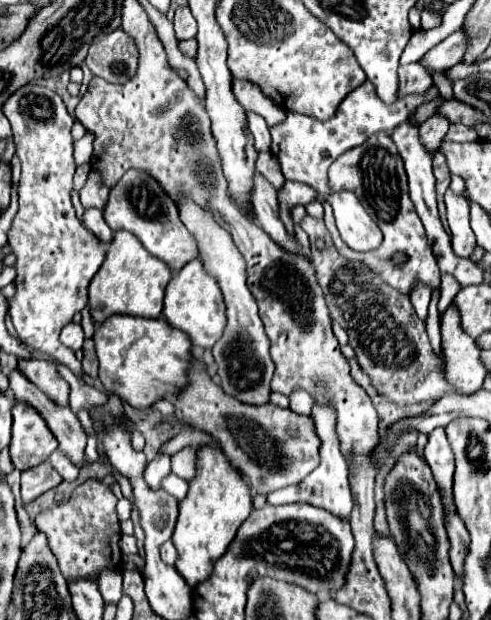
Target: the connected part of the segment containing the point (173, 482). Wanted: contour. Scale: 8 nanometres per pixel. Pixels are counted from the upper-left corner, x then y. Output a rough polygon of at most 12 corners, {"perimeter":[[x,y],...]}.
{"perimeter":[[174,473],[164,479],[162,489],[178,499],[188,493],[188,483]]}

